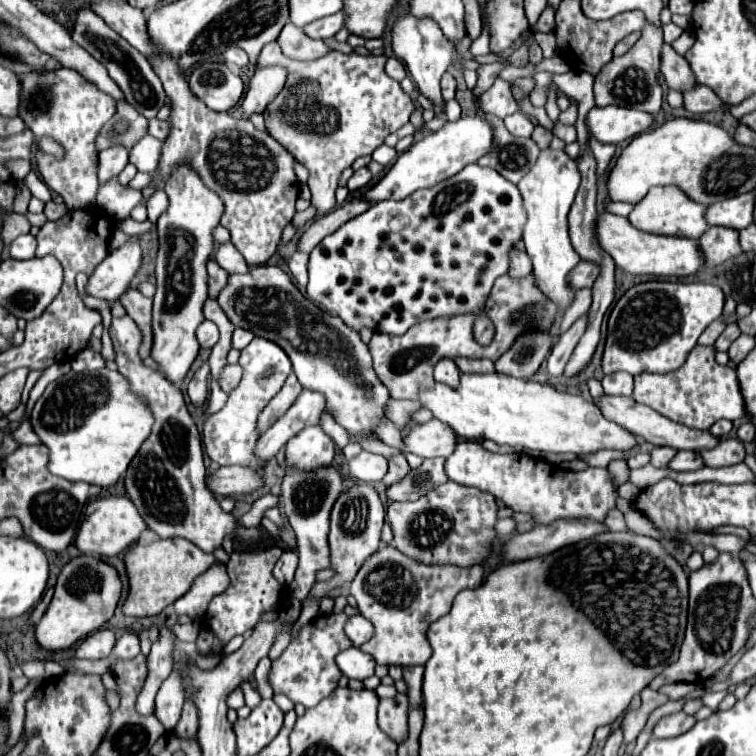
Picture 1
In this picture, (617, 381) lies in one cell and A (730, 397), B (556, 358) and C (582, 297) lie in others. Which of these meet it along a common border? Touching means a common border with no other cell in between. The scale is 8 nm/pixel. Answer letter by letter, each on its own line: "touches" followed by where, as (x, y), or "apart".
A: touches (632, 385)
B: apart
C: apart

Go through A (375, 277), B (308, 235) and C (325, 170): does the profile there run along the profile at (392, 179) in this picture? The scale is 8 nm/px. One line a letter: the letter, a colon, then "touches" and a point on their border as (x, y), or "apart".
A: touches (425, 187)
B: touches (364, 200)
C: apart

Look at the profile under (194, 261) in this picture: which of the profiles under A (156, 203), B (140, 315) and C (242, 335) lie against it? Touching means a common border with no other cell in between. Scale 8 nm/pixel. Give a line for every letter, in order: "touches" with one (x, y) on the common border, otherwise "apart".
A: touches (167, 205)
B: touches (151, 326)
C: apart

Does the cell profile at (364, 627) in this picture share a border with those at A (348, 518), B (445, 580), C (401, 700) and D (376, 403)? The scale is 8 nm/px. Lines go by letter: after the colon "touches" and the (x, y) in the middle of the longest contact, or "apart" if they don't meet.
A: apart
B: touches (371, 624)
C: apart
D: apart

